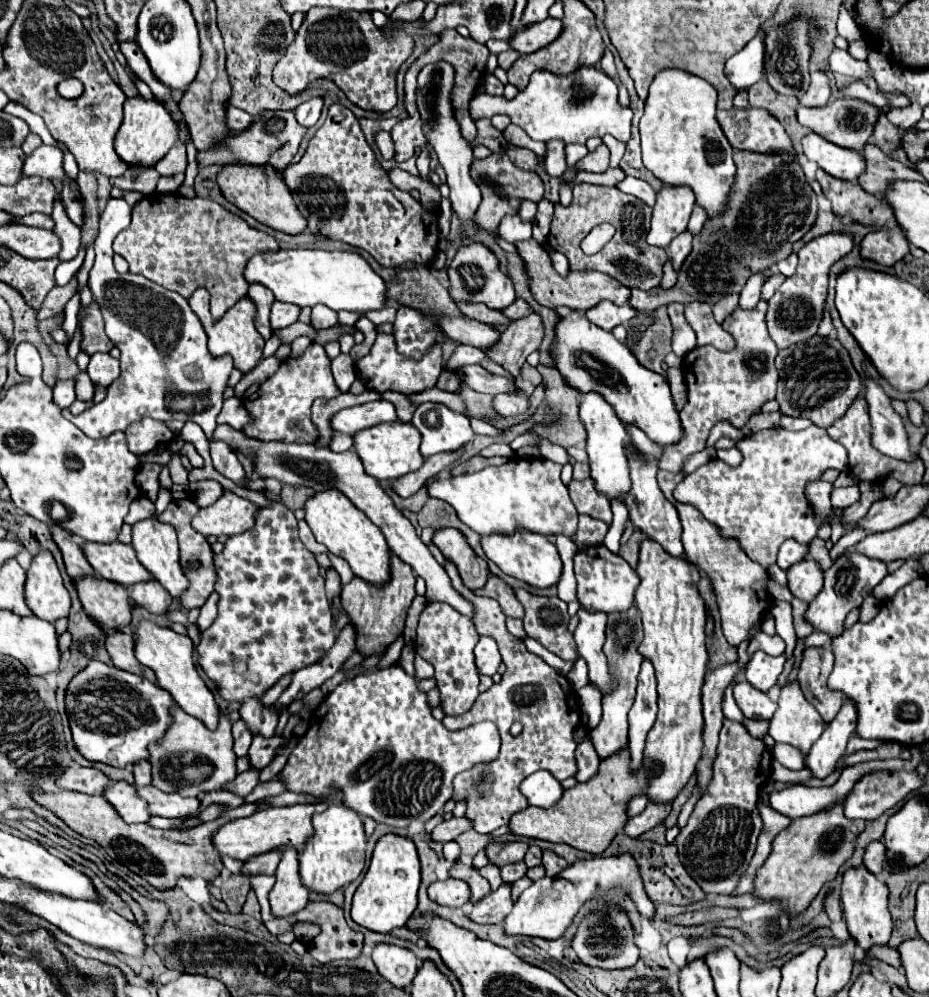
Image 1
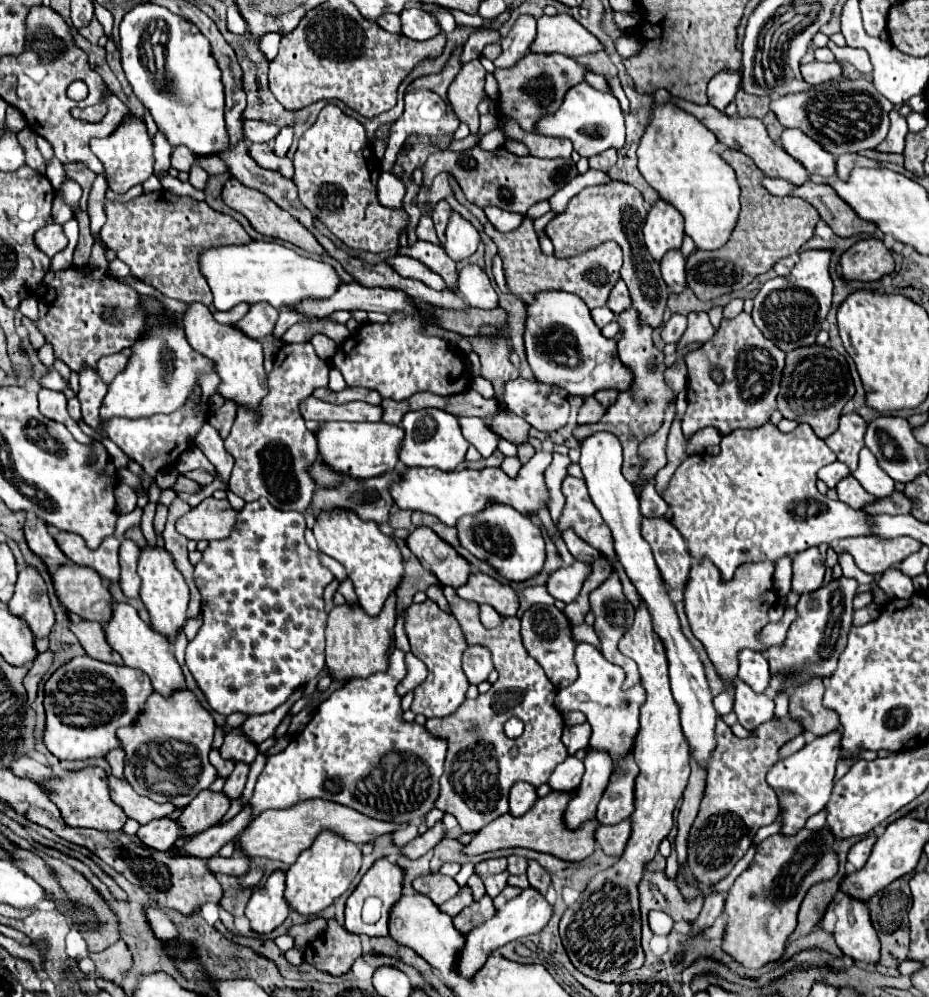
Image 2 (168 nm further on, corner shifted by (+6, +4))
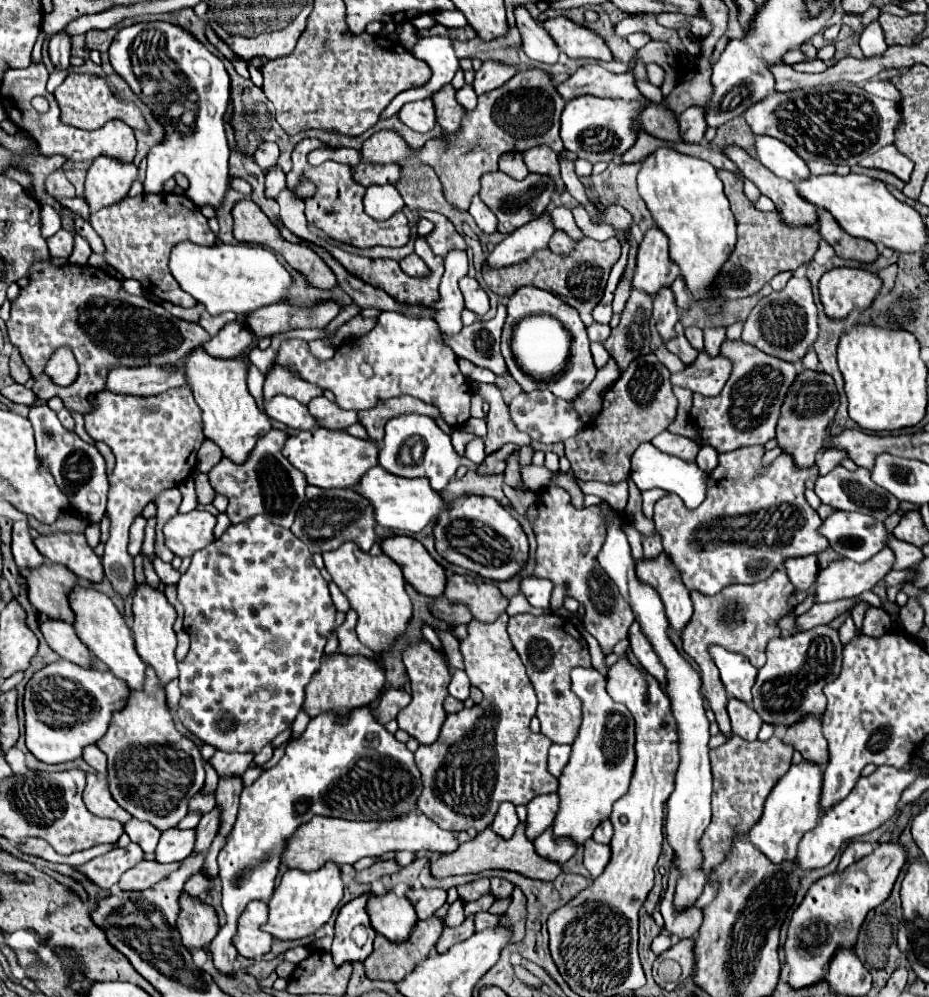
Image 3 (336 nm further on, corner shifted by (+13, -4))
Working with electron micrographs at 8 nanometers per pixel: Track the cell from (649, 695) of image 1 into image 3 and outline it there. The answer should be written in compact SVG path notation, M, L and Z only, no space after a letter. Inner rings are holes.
M605 819L605 821L595 829L593 839L595 839L595 841L599 841L599 843L609 843L609 841L611 841L611 837L613 837L613 825L611 825L611 821L609 821L609 819Z

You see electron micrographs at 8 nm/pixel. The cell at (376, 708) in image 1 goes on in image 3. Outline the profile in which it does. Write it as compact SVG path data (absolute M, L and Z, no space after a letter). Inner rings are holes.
M369 705L353 709L347 719L337 713L321 713L313 717L307 729L299 739L291 741L285 749L281 761L263 771L261 777L243 789L241 805L237 821L227 835L225 847L219 853L219 877L223 881L223 909L227 915L227 923L219 929L211 943L211 953L215 967L225 973L233 971L233 959L237 957L237 949L233 945L233 937L237 933L237 919L243 913L245 905L253 899L269 899L275 889L275 875L279 867L279 857L283 851L283 841L301 825L307 823L315 815L325 817L341 817L341 819L359 819L359 821L391 821L405 817L407 813L417 809L417 801L421 797L423 781L415 763L415 755L407 749L405 743L397 741L393 733L389 733L373 715Z

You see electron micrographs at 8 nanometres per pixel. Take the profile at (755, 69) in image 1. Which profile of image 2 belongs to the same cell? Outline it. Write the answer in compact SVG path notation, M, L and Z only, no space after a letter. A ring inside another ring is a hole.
M722 71L708 83L708 105L712 105L718 111L724 111L728 103L734 101L734 95L740 89L742 73L736 71Z

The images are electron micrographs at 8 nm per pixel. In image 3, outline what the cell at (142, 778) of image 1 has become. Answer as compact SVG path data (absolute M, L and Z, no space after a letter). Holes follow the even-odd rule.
M87 745L87 749L83 749L83 759L97 771L99 777L107 779L107 755L97 745Z

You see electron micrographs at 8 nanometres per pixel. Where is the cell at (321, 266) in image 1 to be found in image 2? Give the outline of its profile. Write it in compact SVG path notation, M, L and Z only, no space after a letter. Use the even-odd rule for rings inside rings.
M250 241L248 245L204 249L198 263L212 289L214 307L218 311L230 311L238 303L270 303L280 309L298 303L304 297L330 297L342 283L336 271L324 261L302 257L274 241Z

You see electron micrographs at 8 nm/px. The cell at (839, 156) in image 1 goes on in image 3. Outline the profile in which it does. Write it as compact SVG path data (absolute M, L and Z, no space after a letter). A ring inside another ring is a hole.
M757 135L755 145L757 145L759 161L767 169L771 169L777 177L789 179L797 185L811 175L807 163L783 141L775 137L767 137L767 135Z

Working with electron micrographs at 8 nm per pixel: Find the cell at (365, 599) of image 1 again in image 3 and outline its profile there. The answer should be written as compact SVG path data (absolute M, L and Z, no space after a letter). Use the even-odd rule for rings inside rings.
M343 653L323 655L319 671L313 675L311 683L305 689L307 697L303 707L309 713L309 717L317 717L319 713L325 711L337 711L341 715L347 715L355 707L373 703L383 685L385 685L385 671L381 663L375 661L373 657L343 655Z

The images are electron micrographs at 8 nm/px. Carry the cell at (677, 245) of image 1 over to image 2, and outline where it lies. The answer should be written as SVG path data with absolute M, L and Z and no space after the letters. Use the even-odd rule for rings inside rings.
M670 251L662 259L662 279L668 285L668 289L676 295L680 295L686 289L686 261L680 251Z

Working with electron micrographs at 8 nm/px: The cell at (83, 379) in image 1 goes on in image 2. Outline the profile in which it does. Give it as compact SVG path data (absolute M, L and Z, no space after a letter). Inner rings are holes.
M52 367L40 381L40 387L44 387L44 389L54 389L54 391L64 391L64 389L68 389L68 383L60 377L60 373Z

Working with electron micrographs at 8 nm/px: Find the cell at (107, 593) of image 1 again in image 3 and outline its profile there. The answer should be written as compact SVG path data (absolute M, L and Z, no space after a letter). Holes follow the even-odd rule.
M51 561L31 569L27 577L27 591L31 605L41 613L57 621L73 623L75 613L71 611L69 593L77 587L77 577L63 565Z

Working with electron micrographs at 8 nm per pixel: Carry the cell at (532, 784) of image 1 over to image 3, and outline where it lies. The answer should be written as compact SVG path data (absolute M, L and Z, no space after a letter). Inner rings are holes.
M505 801L505 803L499 807L499 811L497 811L495 821L493 821L491 827L493 827L493 831L499 833L501 837L509 839L509 837L513 835L515 827L517 827L517 823L519 823L519 817L517 817L515 805L513 805L511 801Z

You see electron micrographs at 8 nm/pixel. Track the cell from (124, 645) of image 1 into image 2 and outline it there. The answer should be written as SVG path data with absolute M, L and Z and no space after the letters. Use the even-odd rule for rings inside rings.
M76 621L70 623L70 631L78 637L80 645L84 647L86 655L104 663L122 665L122 657L106 643L106 637L102 633L102 625L94 621Z

